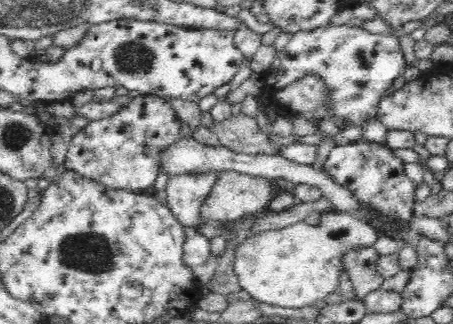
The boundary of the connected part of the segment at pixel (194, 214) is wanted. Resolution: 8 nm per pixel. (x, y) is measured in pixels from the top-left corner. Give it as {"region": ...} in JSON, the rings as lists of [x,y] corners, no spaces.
{"region":[[[212,171],[169,176],[165,187],[167,193],[165,203],[174,219],[182,224],[186,236],[196,234],[200,229],[196,225],[204,223],[200,207],[210,193],[216,178],[217,174]]]}

